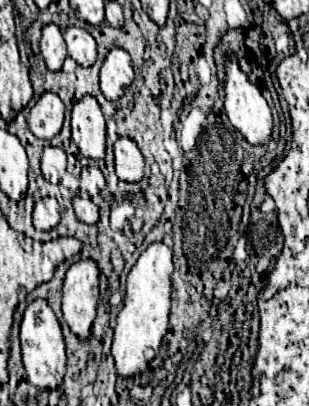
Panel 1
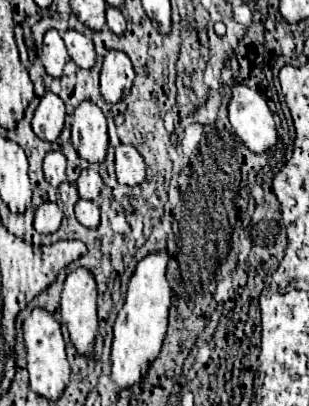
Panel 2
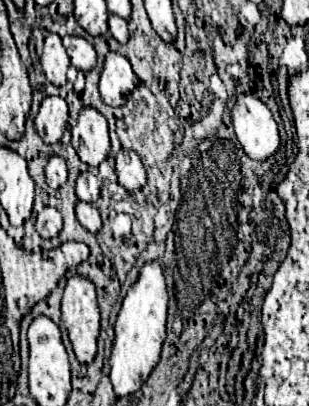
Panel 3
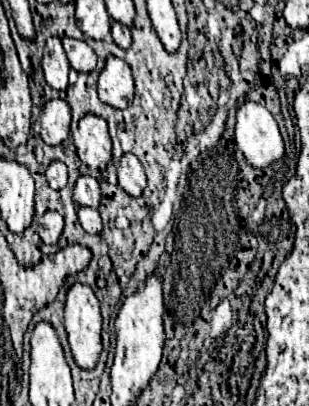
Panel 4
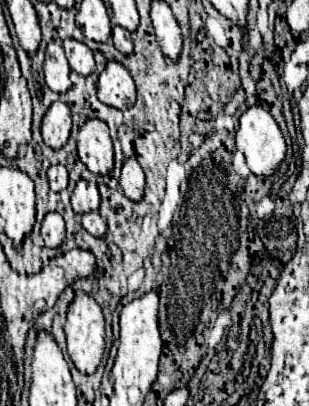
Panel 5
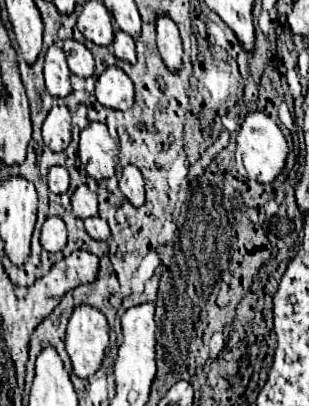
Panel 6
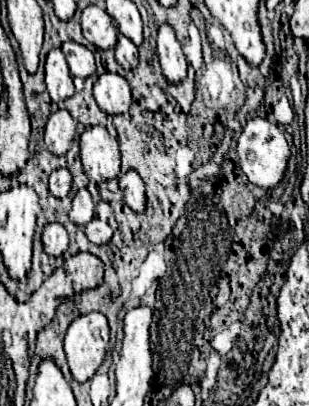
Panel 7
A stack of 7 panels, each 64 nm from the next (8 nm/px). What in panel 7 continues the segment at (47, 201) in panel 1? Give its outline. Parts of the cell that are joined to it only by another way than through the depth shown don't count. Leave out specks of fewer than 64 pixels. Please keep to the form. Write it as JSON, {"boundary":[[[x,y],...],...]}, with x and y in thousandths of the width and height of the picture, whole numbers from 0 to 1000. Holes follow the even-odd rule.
{"boundary":[[[188,547],[149,552],[136,571],[136,596],[142,596],[142,621],[155,631],[201,631],[220,616],[220,571]]]}

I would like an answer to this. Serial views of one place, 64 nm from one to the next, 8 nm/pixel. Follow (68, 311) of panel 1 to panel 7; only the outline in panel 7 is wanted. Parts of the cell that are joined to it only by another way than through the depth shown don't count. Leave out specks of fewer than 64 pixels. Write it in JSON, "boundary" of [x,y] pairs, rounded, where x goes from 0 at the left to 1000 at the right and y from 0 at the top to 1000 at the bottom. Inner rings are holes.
{"boundary":[[[324,768],[246,783],[207,833],[207,867],[246,941],[278,941],[324,906],[350,857],[350,788]]]}

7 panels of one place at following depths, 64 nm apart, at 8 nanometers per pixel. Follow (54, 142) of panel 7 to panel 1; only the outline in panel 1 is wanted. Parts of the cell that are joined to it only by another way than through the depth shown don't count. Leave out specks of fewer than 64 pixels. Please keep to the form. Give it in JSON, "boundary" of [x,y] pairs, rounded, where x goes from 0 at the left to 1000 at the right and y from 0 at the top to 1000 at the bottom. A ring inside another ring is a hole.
{"boundary":[[[142,227],[91,286],[91,310],[104,330],[129,345],[168,345],[201,320],[201,300],[207,300],[201,246],[168,227]]]}

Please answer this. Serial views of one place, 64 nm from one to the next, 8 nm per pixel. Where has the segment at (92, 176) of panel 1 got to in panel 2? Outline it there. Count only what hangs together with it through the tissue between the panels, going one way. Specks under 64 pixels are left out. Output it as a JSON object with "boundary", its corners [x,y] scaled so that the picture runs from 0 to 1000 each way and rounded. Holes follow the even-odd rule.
{"boundary":[[[298,414],[265,419],[265,429],[252,438],[252,478],[259,478],[259,488],[311,493],[330,458],[337,458],[337,448],[330,448],[330,438],[324,438],[324,429],[311,419],[298,419]]]}

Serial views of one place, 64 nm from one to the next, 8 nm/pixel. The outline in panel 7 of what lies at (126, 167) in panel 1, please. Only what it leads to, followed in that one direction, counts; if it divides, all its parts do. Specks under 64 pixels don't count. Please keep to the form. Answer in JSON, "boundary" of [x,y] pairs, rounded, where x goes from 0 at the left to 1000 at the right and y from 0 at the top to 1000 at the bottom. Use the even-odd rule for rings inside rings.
{"boundary":[[[414,419],[401,433],[388,433],[388,468],[401,478],[401,498],[440,527],[460,527],[472,512],[472,478],[466,478],[466,448],[447,433],[447,424]]]}

